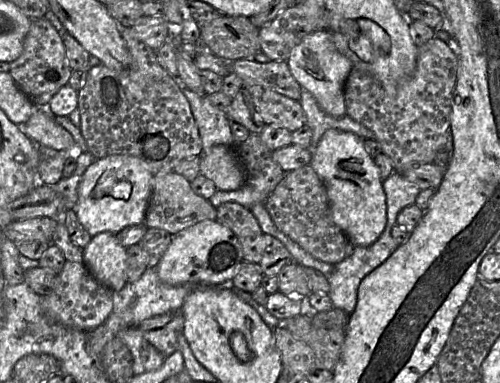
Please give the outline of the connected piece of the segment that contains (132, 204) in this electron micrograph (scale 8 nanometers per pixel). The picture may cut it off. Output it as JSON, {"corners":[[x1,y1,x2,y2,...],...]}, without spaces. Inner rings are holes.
{"corners":[[110,155,95,159,78,186,78,200,73,209,79,222,91,237,105,231,117,234,127,226,145,224,154,177,145,163,134,156]]}

